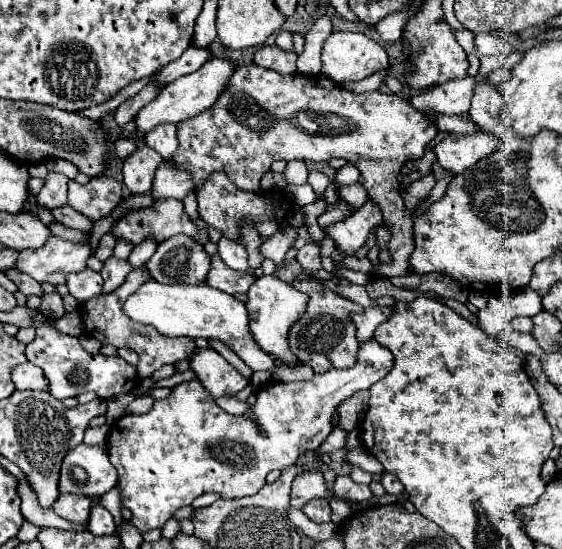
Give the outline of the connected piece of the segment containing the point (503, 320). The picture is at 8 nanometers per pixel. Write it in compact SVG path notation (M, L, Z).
M524 287L522 291L514 293L514 295L506 295L506 297L490 297L488 299L488 307L478 311L478 319L480 319L480 327L498 339L498 333L510 325L510 321L514 317L526 315L532 317L536 313L542 311L542 297L530 289Z

